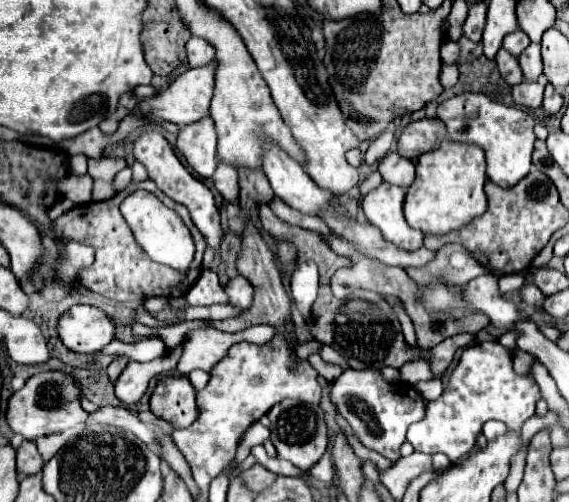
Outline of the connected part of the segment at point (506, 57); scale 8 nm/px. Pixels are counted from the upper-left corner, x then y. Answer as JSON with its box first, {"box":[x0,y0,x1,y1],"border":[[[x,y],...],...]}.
{"box":[495,48,523,86],"border":[[[501,48],[501,50],[497,52],[495,62],[497,62],[499,72],[503,74],[503,78],[505,78],[505,82],[507,82],[509,86],[519,84],[519,82],[523,80],[523,74],[521,74],[521,68],[519,68],[517,58],[515,58],[515,56],[511,56],[507,50],[503,50],[503,48]]]}

